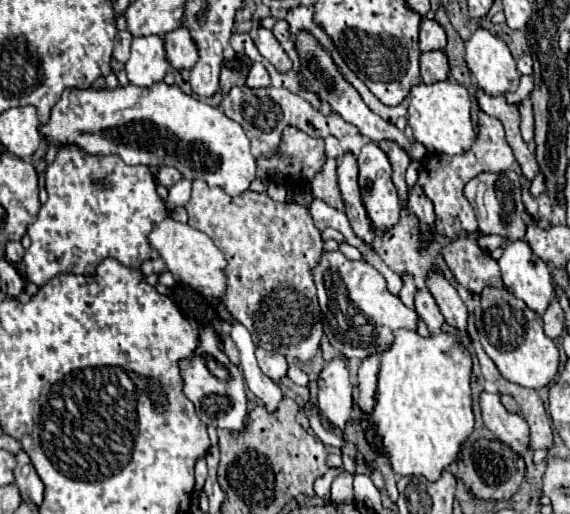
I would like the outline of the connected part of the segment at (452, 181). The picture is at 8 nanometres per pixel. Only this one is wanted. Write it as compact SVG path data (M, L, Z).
M483 111L479 113L479 133L473 143L473 147L461 155L429 155L423 159L421 169L419 169L419 179L417 185L423 189L423 193L433 201L435 205L435 231L447 239L457 239L463 233L475 233L479 231L475 211L471 209L469 201L465 201L463 187L467 181L471 181L475 175L483 171L511 171L515 169L515 155L505 139L505 131L501 121L485 115Z

